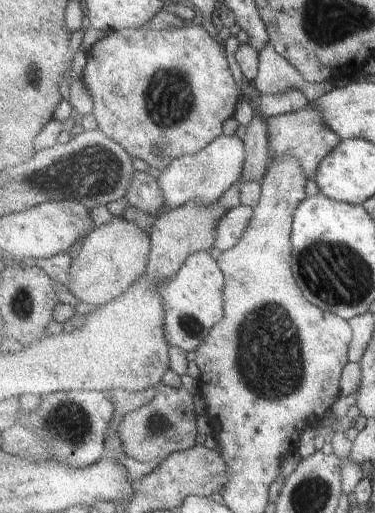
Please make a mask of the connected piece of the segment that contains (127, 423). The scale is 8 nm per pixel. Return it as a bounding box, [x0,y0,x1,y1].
[118,383,198,463]

